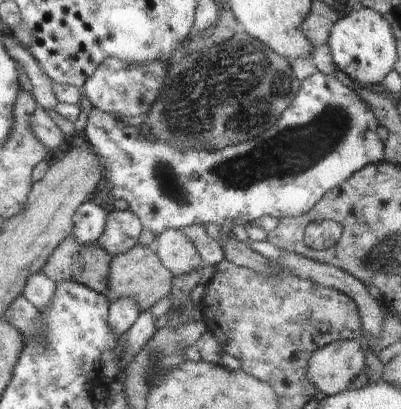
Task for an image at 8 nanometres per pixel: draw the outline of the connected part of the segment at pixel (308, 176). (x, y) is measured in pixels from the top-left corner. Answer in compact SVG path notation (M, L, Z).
M317 70L314 74L311 74L308 78L301 81L300 90L296 93L292 106L286 108L286 110L282 112L282 116L278 118L278 122L276 122L274 126L271 126L266 132L262 132L260 136L252 140L227 146L219 151L199 151L198 149L176 150L176 148L172 148L172 146L168 146L168 144L163 144L163 142L160 142L158 139L152 140L144 136L144 134L140 132L140 121L130 126L130 124L124 124L122 119L116 119L112 114L102 112L102 110L98 108L92 108L88 116L87 126L82 131L86 134L87 141L92 144L94 150L98 152L100 159L108 164L108 166L106 166L106 178L104 181L106 181L106 186L110 191L110 195L114 196L116 199L120 198L120 200L126 200L129 210L132 210L132 212L140 218L143 230L149 230L158 236L158 234L164 232L166 228L183 229L185 226L194 223L203 225L216 224L216 226L220 226L225 233L232 233L236 226L256 223L259 218L264 215L270 215L280 220L284 218L284 216L297 217L307 214L326 192L330 192L330 190L336 188L336 186L340 186L340 184L347 178L350 178L352 174L362 170L364 166L384 161L385 142L378 136L378 125L379 122L376 116L374 116L370 106L362 100L361 96L358 96L358 92L356 92L354 88L350 88L344 83L344 78L340 75L325 75Z

